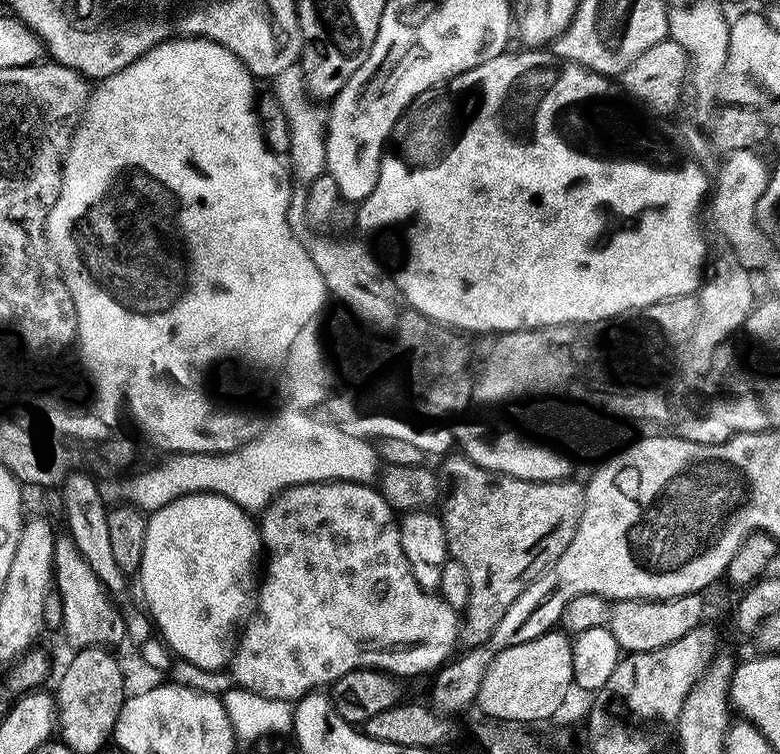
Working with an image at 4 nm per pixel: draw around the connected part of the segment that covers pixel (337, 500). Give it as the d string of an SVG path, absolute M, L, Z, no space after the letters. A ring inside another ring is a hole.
M323 480L322 482L314 482L313 484L295 484L286 490L282 490L264 507L263 512L258 516L258 527L260 530L260 539L262 541L263 551L268 552L268 565L263 565L262 579L258 584L258 595L254 600L254 611L247 621L247 631L252 631L252 684L251 687L256 690L280 690L276 688L284 688L283 695L288 698L299 698L305 696L306 693L313 690L323 689L325 686L331 686L336 683L338 678L342 678L342 674L350 674L356 668L377 668L380 672L386 672L390 676L397 678L405 678L404 676L420 676L423 672L431 673L432 656L449 655L448 652L448 616L450 616L450 609L447 602L442 600L435 591L422 590L417 584L414 574L410 570L410 562L406 562L406 554L402 550L402 542L400 541L400 526L398 523L397 513L393 512L391 506L386 502L386 498L382 498L382 494L371 483L365 482L359 484L358 482L350 482L349 480Z

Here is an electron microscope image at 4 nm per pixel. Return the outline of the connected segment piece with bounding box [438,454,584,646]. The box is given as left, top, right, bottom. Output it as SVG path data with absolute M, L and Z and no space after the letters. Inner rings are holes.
M445 455L438 467L438 515L446 530L449 557L462 564L469 580L468 607L462 612L464 624L468 627L464 640L466 645L475 646L493 639L510 602L514 602L534 578L543 574L566 546L570 546L570 538L574 538L574 530L582 518L584 489L572 478L530 482L503 476L478 466L469 456L454 455Z

